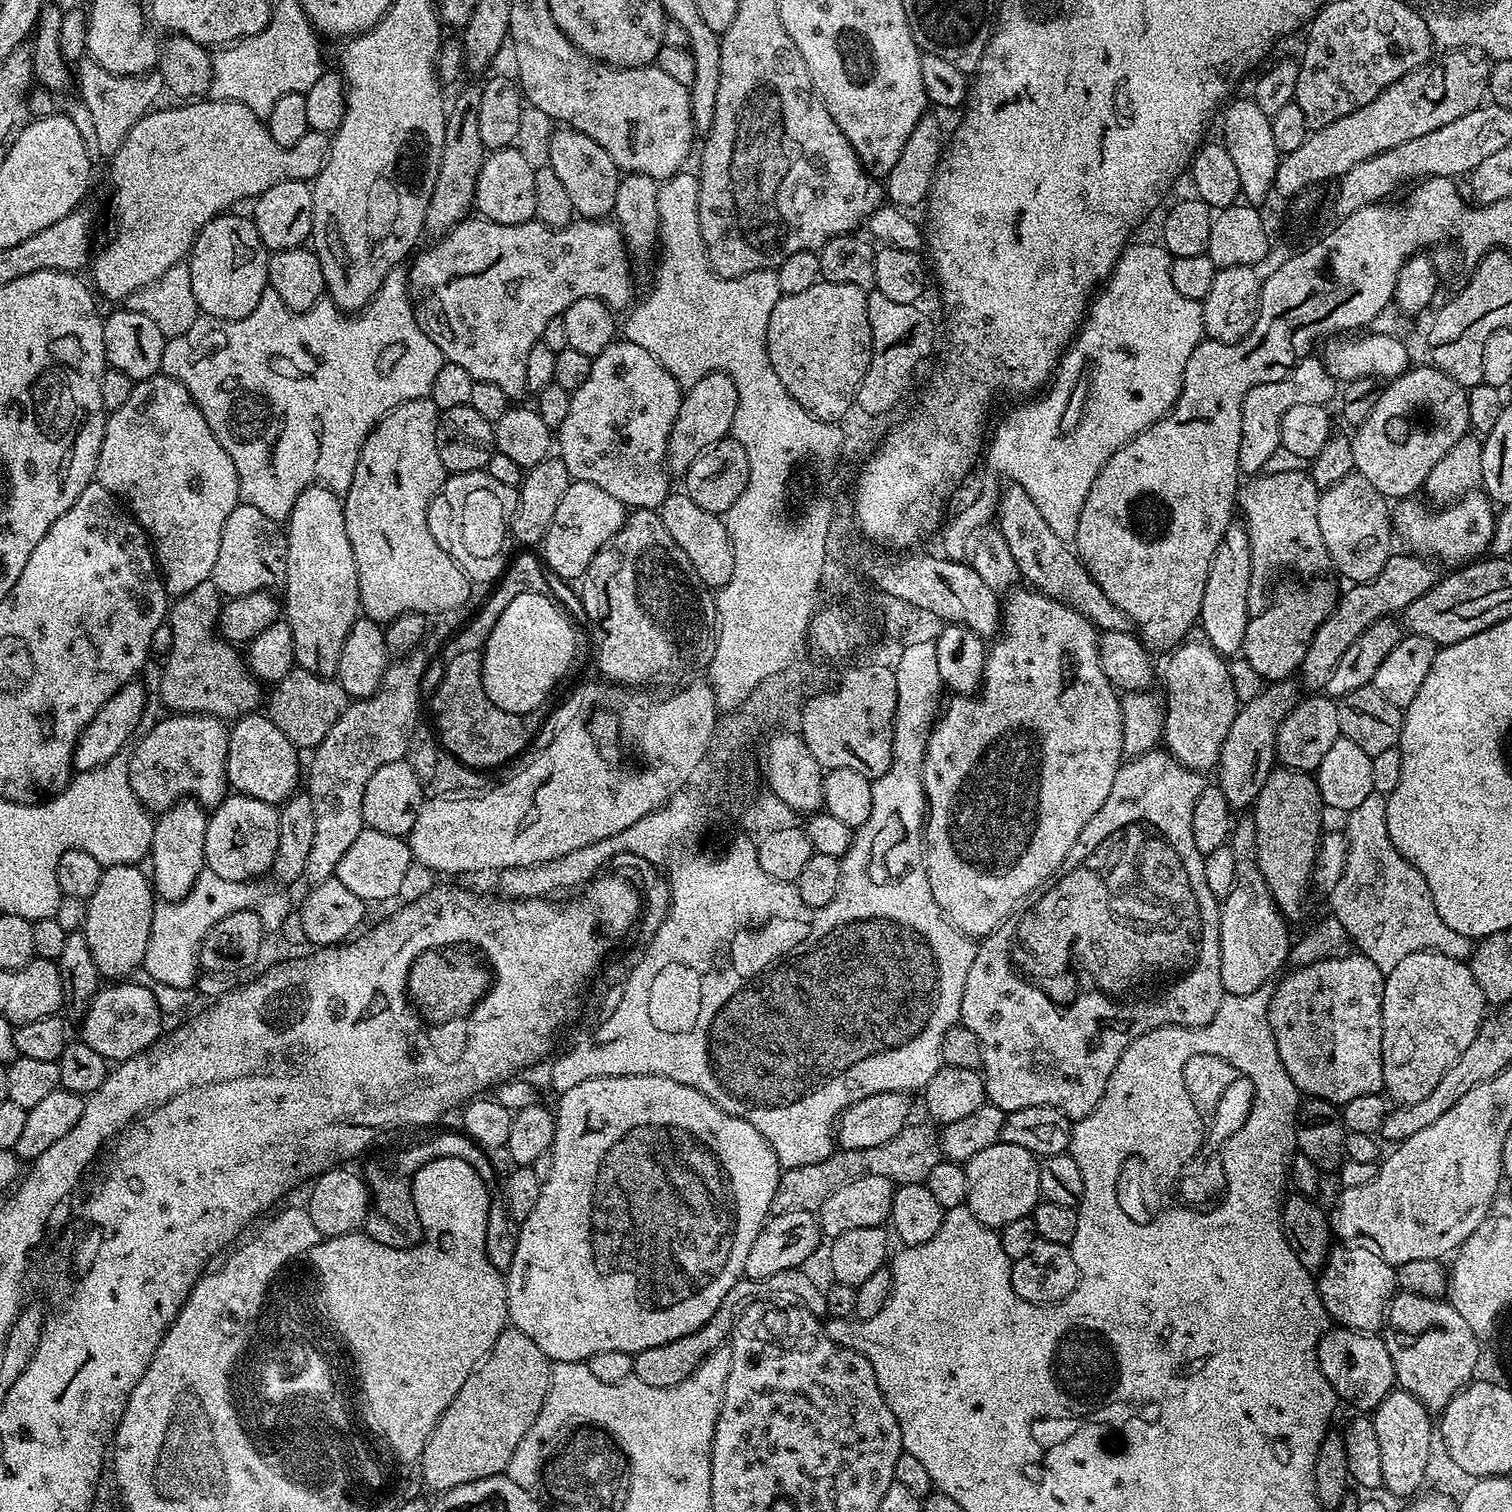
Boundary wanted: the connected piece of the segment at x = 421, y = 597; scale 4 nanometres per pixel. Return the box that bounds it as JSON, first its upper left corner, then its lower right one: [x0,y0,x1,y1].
[343,398,468,622]

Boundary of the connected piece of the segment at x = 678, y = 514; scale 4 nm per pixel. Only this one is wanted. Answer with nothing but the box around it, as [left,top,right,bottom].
[658,490,734,590]

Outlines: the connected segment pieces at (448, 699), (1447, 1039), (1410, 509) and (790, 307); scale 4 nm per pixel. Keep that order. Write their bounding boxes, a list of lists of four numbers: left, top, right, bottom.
[[432,652,540,770],[1382,952,1486,1105],[1393,492,1495,564],[766,282,872,424]]

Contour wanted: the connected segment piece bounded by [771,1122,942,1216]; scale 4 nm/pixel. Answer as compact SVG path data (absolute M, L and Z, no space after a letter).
M909 1123L895 1138L882 1146L870 1146L858 1150L849 1148L836 1150L817 1164L807 1164L781 1171L778 1190L774 1190L771 1215L780 1216L783 1212L819 1213L822 1202L826 1202L826 1198L830 1198L834 1190L863 1176L886 1178L897 1185L925 1183L930 1170L934 1170L934 1166L940 1164L942 1153L937 1129L931 1123L923 1123Z

